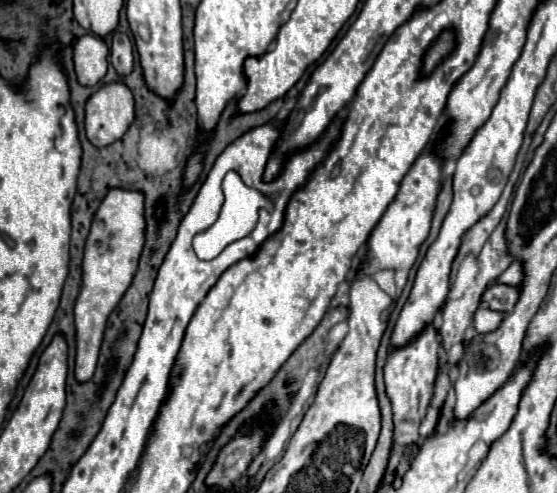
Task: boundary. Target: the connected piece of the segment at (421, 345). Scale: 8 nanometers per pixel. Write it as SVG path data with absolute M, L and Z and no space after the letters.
M428 324L406 346L394 348L388 354L388 360L384 366L384 382L386 382L386 392L392 402L392 412L394 412L394 444L400 444L404 448L402 460L396 466L398 476L410 468L410 456L416 450L416 444L420 438L418 426L430 404L438 368L440 368L440 342L438 342L438 332L432 324Z

